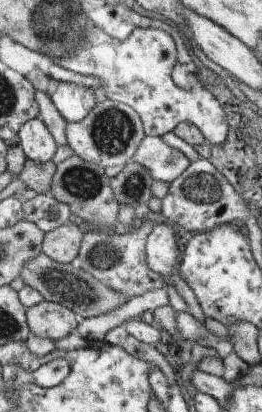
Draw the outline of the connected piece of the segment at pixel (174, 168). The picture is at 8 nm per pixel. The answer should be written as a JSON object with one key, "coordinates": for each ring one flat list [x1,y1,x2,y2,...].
{"coordinates":[[145,135,132,161,146,167,153,179,162,183,172,183,190,167,190,161,184,156,180,144,171,138,158,136]]}

